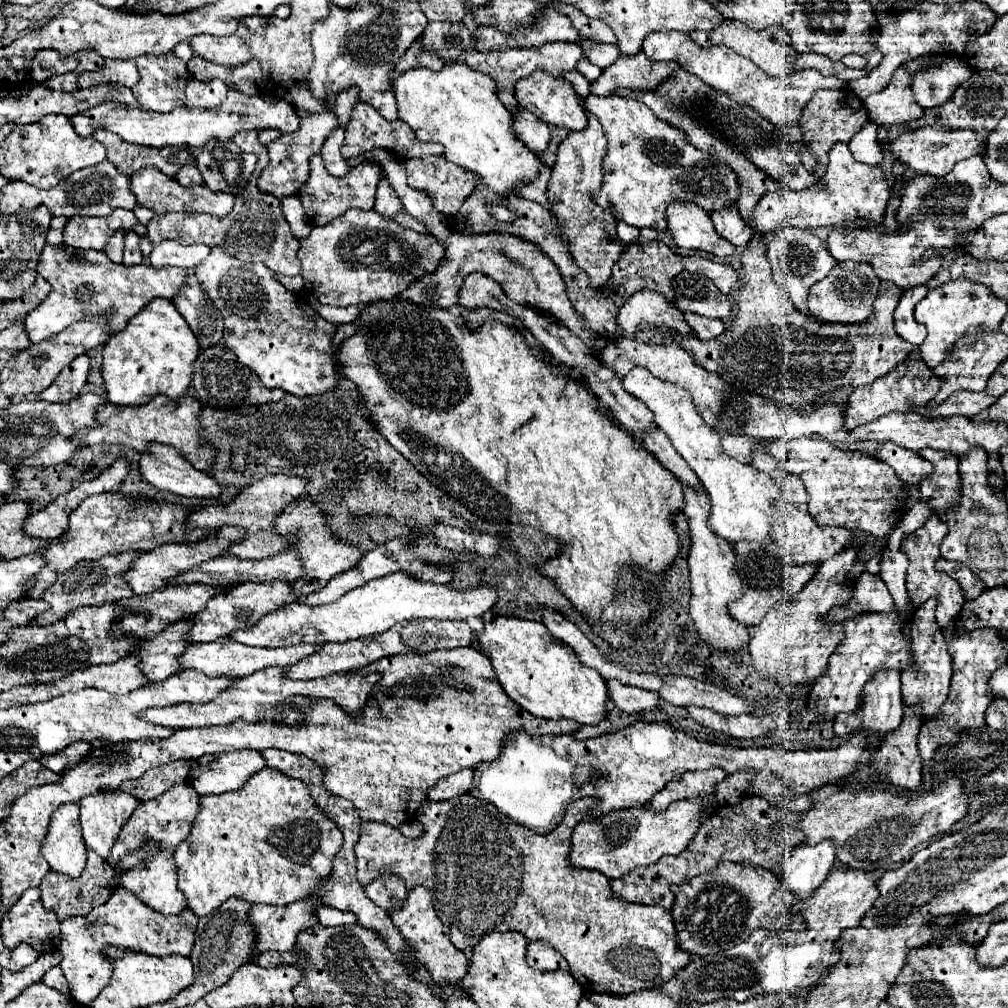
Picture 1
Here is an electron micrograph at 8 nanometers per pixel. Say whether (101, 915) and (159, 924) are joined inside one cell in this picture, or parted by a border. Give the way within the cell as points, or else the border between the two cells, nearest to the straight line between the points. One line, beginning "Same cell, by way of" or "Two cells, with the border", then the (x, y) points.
Same cell, by way of (108, 910), (126, 919), (158, 919)

